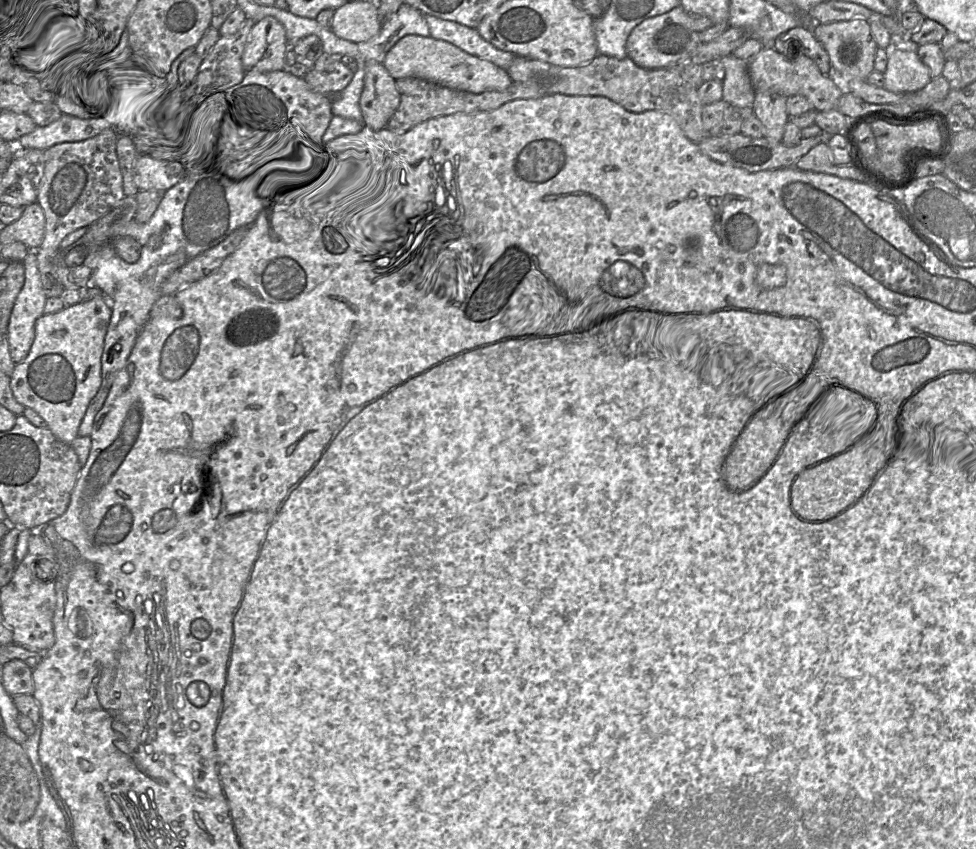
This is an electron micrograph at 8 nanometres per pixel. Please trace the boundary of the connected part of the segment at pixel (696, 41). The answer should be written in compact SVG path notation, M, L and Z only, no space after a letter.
M678 6L638 24L627 38L626 53L627 57L642 68L661 69L693 52L700 44L699 32L692 28L689 14Z

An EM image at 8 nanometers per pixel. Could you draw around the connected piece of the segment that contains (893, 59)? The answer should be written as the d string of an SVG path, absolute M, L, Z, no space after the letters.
M907 39L895 40L889 50L884 76L884 89L899 94L923 89L932 79L929 68L918 58Z

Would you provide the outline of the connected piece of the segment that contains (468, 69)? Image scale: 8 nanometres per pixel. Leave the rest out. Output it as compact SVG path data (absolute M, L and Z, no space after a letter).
M407 35L403 37L388 51L383 66L395 81L413 77L470 93L504 91L512 82L505 69L431 36Z

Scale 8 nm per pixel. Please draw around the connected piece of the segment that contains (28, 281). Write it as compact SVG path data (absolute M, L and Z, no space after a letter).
M30 250L24 259L25 282L18 294L8 325L10 355L15 364L28 355L35 339L36 320L45 314L45 294L37 266L36 250Z

